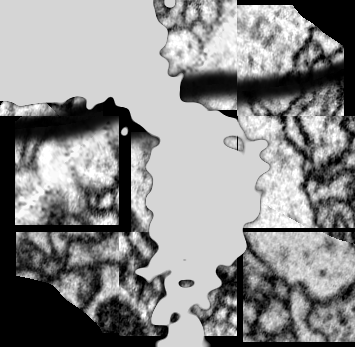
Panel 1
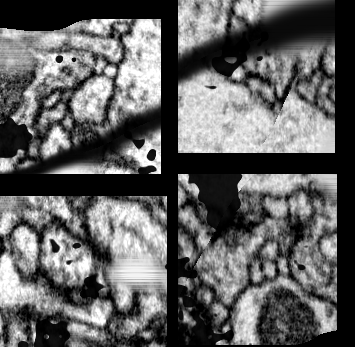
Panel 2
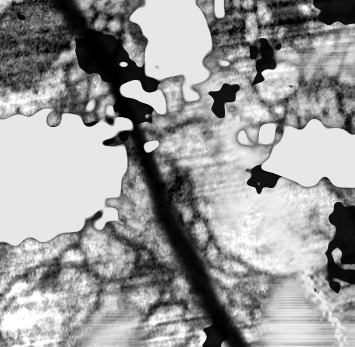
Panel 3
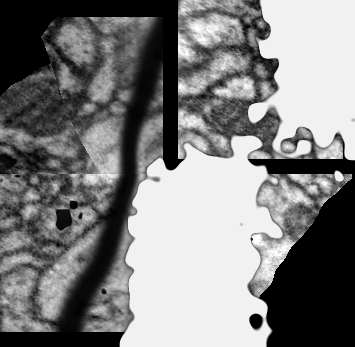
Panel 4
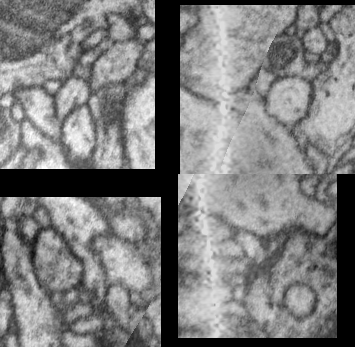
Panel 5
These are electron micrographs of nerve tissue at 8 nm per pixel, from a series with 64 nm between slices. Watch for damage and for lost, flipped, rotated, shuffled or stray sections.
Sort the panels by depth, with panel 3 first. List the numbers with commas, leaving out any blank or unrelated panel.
3, 4, 1, 2, 5

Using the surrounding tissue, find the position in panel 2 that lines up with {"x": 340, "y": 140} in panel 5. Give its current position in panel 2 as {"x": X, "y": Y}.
{"x": 277, "y": 62}

